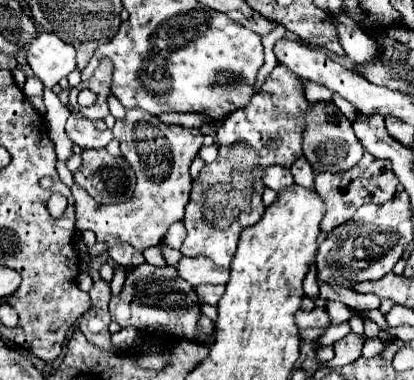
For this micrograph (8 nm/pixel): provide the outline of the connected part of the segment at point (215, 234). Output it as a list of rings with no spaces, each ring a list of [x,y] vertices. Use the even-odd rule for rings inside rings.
[[[283,63],[279,65],[279,77],[269,75],[263,87],[255,93],[245,109],[229,115],[217,129],[219,155],[211,165],[205,165],[199,177],[193,181],[191,199],[185,207],[187,237],[181,245],[181,253],[187,257],[209,257],[219,267],[229,267],[235,257],[239,235],[245,227],[255,225],[265,213],[261,201],[263,195],[263,169],[269,165],[291,167],[301,157],[301,131],[295,113],[307,109],[305,91],[301,79],[291,73]]]

